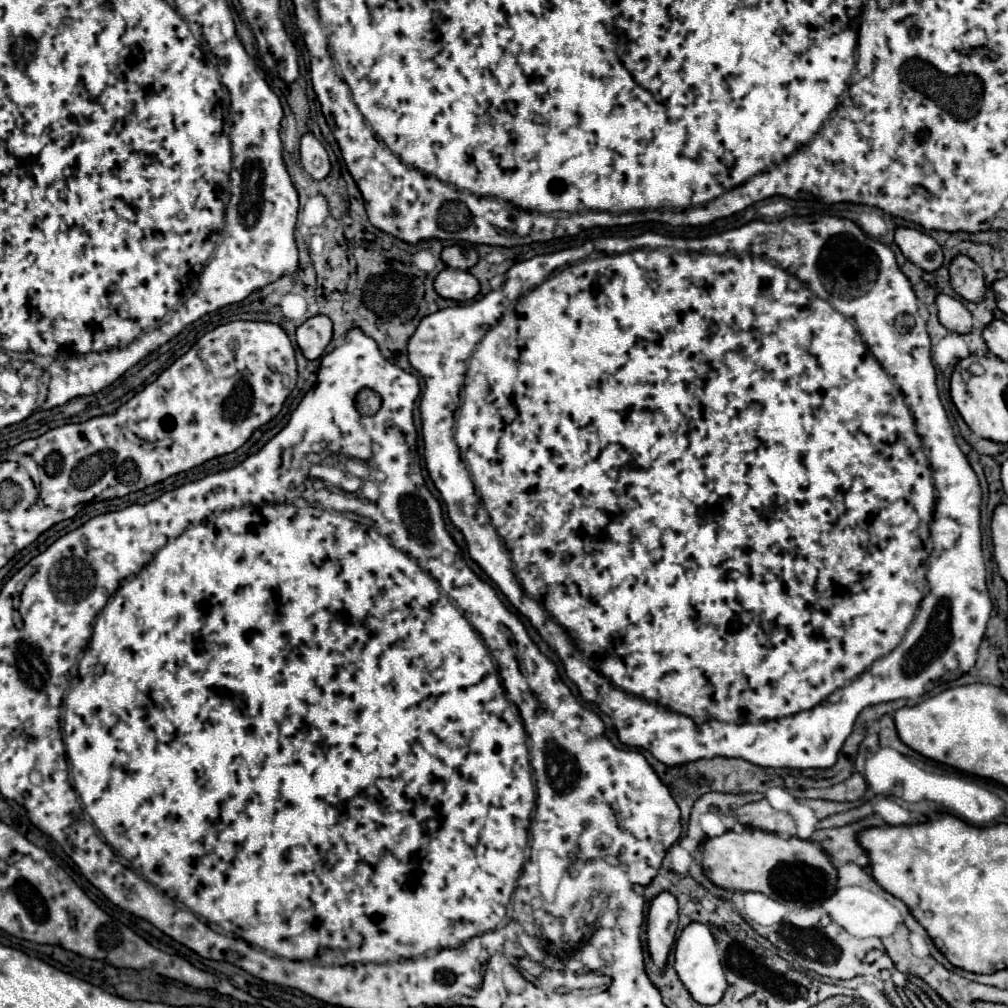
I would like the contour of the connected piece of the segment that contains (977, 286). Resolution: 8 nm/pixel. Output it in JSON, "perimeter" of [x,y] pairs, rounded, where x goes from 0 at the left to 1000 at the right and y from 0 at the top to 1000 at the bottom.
{"perimeter":[[[948,254],[944,256],[942,264],[942,282],[948,292],[952,292],[956,298],[970,300],[976,294],[976,272],[974,266],[962,258],[960,254]]]}

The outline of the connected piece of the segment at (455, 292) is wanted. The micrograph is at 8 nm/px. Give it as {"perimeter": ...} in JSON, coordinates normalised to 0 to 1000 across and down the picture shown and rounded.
{"perimeter":[[[440,266],[431,280],[433,290],[438,296],[446,296],[446,298],[468,298],[474,290],[476,290],[476,282],[474,278],[462,270],[462,268],[452,268],[452,266]]]}

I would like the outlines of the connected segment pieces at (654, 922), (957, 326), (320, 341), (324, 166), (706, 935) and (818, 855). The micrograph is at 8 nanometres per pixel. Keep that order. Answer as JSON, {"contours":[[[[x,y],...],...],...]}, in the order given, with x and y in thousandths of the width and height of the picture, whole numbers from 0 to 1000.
{"contours":[[[[655,885],[643,901],[643,942],[653,960],[659,960],[673,921],[673,895],[665,885]]],[[[931,292],[929,306],[931,306],[931,317],[935,323],[938,323],[940,327],[950,329],[950,331],[962,329],[964,313],[950,296],[944,296],[940,292]]],[[[310,313],[294,327],[294,339],[306,357],[313,357],[329,337],[329,321],[325,313]]],[[[308,131],[300,135],[300,141],[298,141],[298,159],[300,159],[302,169],[312,179],[321,179],[327,173],[325,151],[323,151],[323,147]]],[[[685,915],[677,927],[671,933],[671,952],[669,952],[669,960],[673,964],[673,970],[677,972],[677,976],[681,978],[681,982],[687,986],[687,990],[694,996],[710,996],[714,994],[718,982],[720,982],[720,970],[716,964],[716,956],[714,956],[714,948],[712,948],[712,940],[710,940],[710,933],[704,925],[704,921],[700,917],[694,915]]],[[[738,823],[736,827],[720,825],[712,831],[702,831],[698,835],[696,861],[700,869],[718,883],[734,883],[734,885],[756,885],[770,895],[776,897],[792,897],[792,899],[812,899],[819,895],[829,885],[831,863],[823,857],[823,851],[812,841],[812,837],[794,831],[774,831],[772,827],[764,827],[758,823]]]]}

